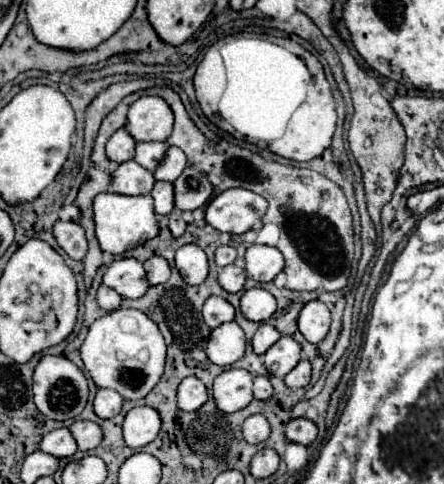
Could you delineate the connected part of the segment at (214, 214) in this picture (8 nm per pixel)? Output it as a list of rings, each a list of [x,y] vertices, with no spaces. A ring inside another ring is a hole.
[[[227,189],[207,205],[205,221],[217,231],[241,235],[265,215],[267,205],[267,199],[249,189]]]

